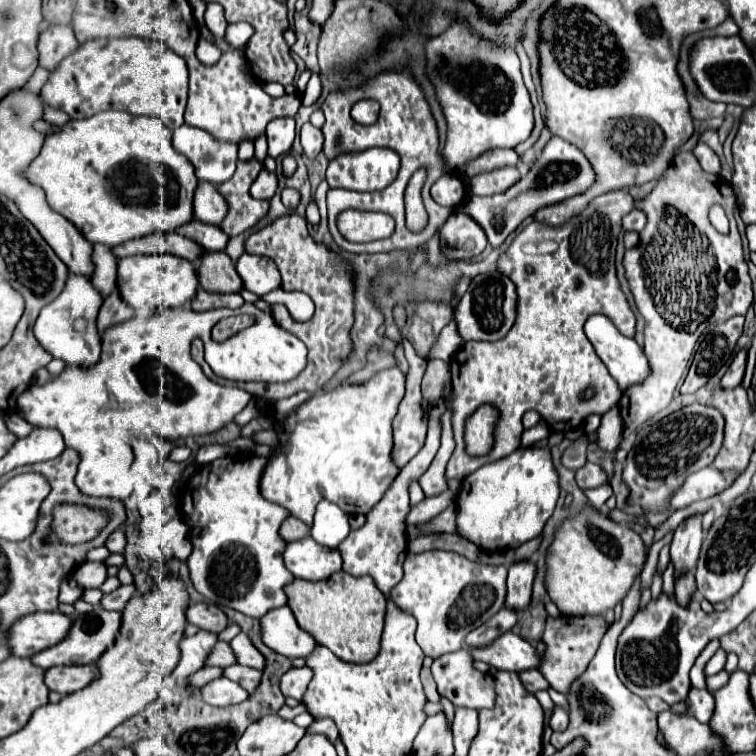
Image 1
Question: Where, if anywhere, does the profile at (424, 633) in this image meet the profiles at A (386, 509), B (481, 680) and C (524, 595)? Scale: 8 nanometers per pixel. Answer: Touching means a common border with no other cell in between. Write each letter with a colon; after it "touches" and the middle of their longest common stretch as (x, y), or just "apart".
A: touches (402, 575)
B: touches (448, 652)
C: touches (506, 587)

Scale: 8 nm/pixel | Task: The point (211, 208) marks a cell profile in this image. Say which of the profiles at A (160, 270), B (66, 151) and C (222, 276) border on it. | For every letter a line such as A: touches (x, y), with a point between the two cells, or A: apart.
A: apart
B: touches (192, 200)
C: apart

